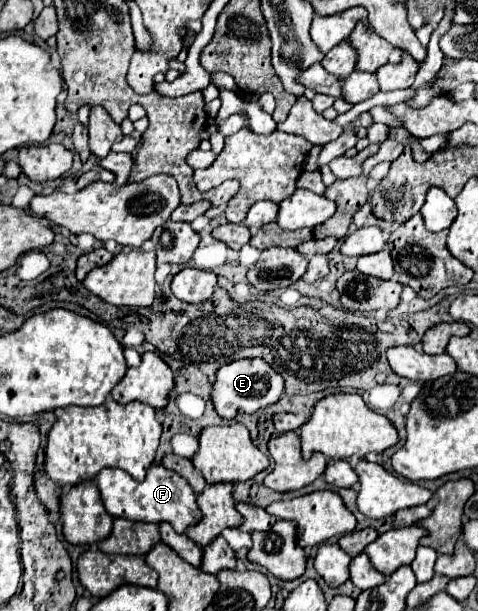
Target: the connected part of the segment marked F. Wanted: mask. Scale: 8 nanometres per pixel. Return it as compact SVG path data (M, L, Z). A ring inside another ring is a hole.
M152 464L146 472L144 482L136 482L134 478L126 476L126 472L118 472L118 468L102 468L96 476L96 486L102 496L102 504L106 506L106 512L110 516L120 516L128 520L142 520L142 522L170 522L176 532L186 532L188 526L196 524L202 514L196 506L196 494L178 476L178 472L170 472L162 464Z

